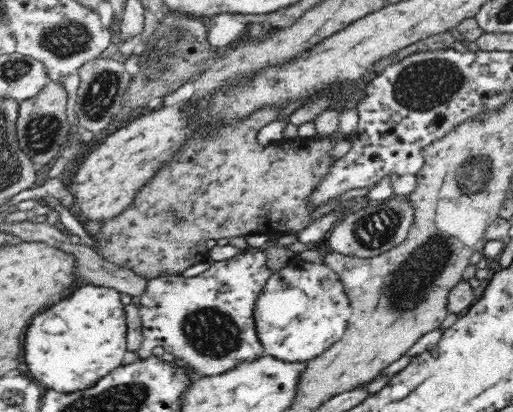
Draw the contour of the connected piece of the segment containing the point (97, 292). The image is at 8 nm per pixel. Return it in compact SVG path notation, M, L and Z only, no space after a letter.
M86 285L68 299L34 317L26 331L24 361L30 375L46 390L75 393L96 385L122 365L126 353L127 321L120 292L109 287Z

